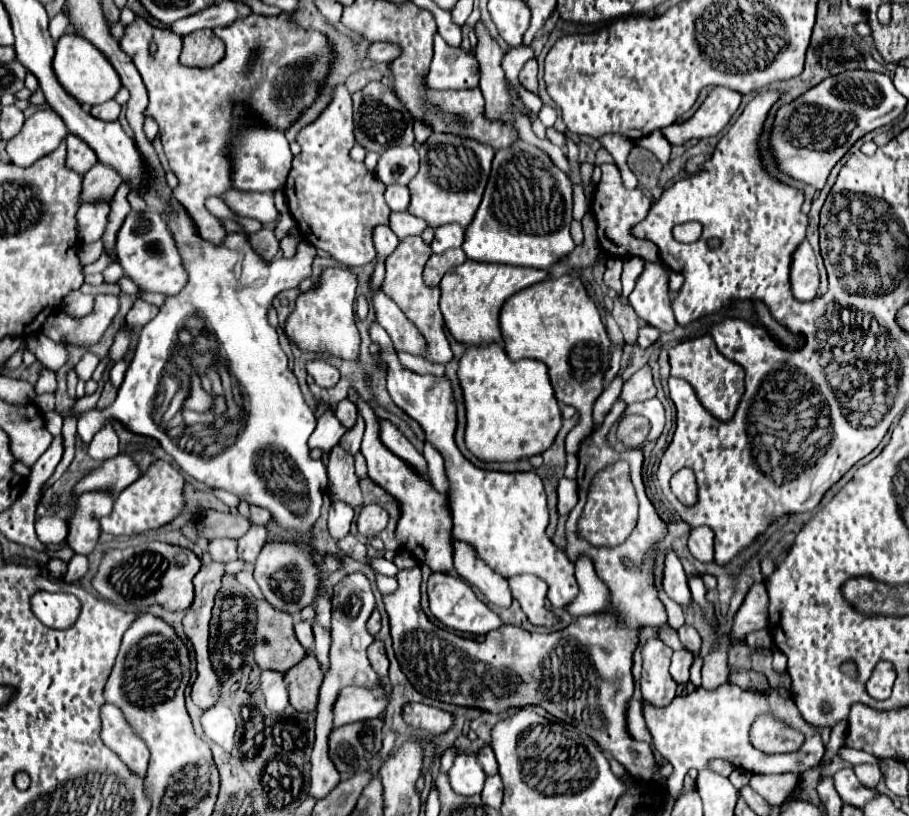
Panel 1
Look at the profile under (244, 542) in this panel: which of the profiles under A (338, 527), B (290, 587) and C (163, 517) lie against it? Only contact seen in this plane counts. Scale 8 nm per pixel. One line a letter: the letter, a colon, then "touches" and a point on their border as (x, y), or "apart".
A: apart
B: touches (259, 553)
C: apart

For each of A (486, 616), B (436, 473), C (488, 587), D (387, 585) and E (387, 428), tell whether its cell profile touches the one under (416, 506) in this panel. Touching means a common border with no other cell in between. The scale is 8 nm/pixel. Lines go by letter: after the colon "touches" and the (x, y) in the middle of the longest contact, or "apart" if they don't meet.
A: touches (443, 572)
B: touches (434, 488)
C: touches (453, 556)
D: apart
E: touches (396, 454)

